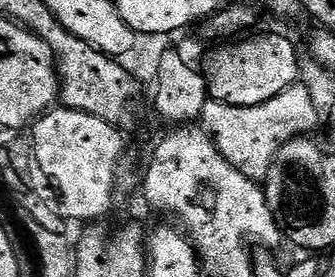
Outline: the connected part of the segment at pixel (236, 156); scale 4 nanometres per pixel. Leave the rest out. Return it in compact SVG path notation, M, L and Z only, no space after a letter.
M298 82L275 98L250 108L236 108L210 98L203 106L199 124L217 143L219 154L223 154L223 158L227 158L227 162L231 162L235 170L239 170L247 178L261 182L268 177L269 167L277 151L289 140L308 137L309 131L316 126L317 119L319 113L311 102L311 96Z

